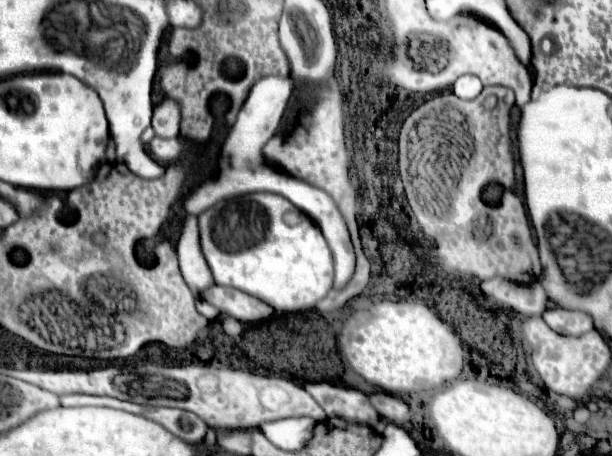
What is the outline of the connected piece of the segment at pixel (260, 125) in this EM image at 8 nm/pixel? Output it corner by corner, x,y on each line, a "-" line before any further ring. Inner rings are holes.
268,74
252,86
234,126
230,128
230,132
222,144
220,174
212,182
204,182
200,188
190,192
190,196
184,200
184,210
188,214
198,216
224,198
242,196
242,194
250,194
250,192
280,194
280,196
288,198
292,204
296,204
298,210
306,212
306,216
310,216
322,230
322,234
330,246
330,252
334,256
334,286
340,288
340,286
344,286
344,282
348,282
348,278
352,276
352,270
354,270
354,250
352,250
350,234
348,234
342,214
336,210
336,204
332,202
332,198
328,198
328,194
324,194
324,190
320,190
304,180
292,178
290,174
286,174
282,170
276,170
274,166
270,166
264,160
262,153
262,148
272,138
272,134
276,134
276,130
280,126
288,98
294,90
292,84
294,82
290,76

